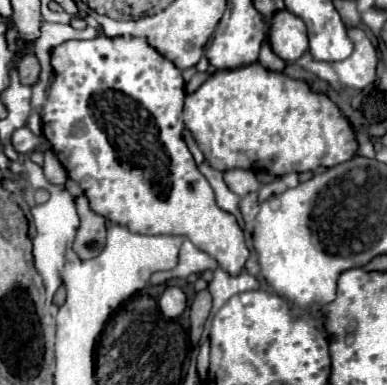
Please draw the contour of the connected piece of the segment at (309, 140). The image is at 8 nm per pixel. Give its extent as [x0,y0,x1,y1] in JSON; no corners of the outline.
[183,63,359,175]

